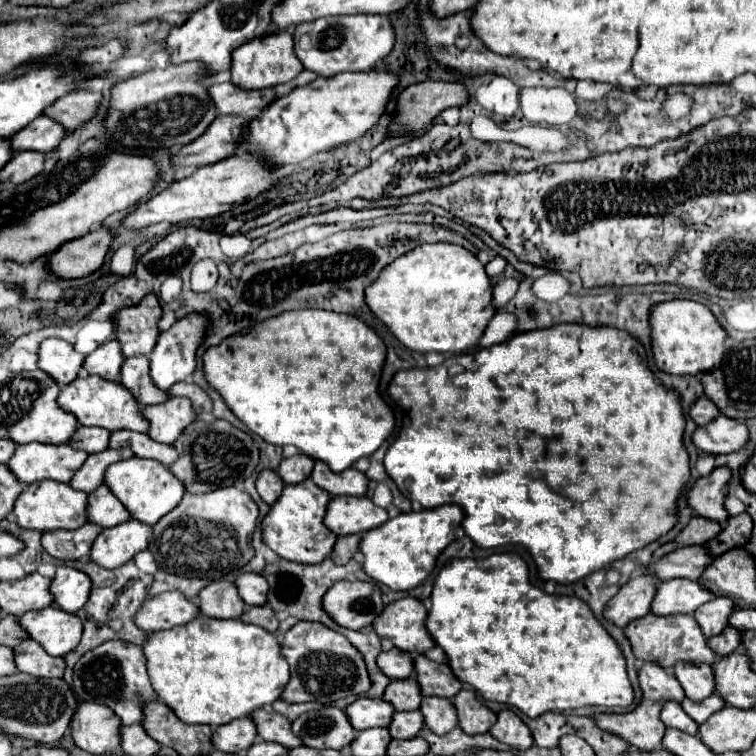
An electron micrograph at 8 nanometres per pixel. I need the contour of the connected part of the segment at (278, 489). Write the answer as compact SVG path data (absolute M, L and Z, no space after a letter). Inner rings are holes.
M265 469L265 471L259 473L259 477L257 477L257 491L259 491L259 495L263 497L263 501L269 503L269 505L273 505L273 503L281 497L283 487L285 487L283 479L281 479L279 473L273 471L273 469Z

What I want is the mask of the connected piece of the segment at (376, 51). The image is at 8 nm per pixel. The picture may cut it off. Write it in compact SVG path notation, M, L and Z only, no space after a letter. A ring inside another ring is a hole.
M335 15L297 25L295 29L295 55L305 69L321 77L345 71L371 71L377 61L389 55L393 43L393 27L383 15Z

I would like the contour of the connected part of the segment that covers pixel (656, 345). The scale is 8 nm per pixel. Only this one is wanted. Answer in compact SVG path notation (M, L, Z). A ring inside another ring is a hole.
M679 299L659 303L651 309L651 337L653 357L659 369L673 375L695 375L717 369L727 353L727 331L719 325L717 317L703 303Z

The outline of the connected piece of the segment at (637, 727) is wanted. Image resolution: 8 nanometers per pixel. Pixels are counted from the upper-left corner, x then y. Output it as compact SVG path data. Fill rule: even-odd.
M645 663L639 671L639 685L641 685L641 691L643 691L643 699L639 703L637 709L629 711L629 713L621 713L621 715L609 715L609 713L601 713L601 715L595 715L593 719L599 723L599 727L603 731L611 731L615 735L619 735L621 739L629 741L633 747L641 749L641 751L657 751L661 749L661 741L663 741L663 733L665 733L665 725L661 721L661 709L667 701L683 701L685 699L685 693L683 693L683 687L679 685L677 677L659 667L657 663Z

